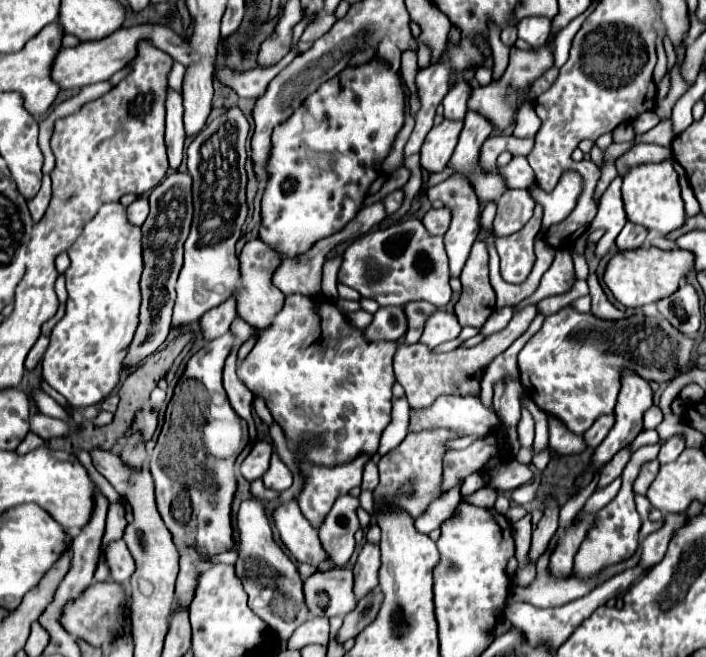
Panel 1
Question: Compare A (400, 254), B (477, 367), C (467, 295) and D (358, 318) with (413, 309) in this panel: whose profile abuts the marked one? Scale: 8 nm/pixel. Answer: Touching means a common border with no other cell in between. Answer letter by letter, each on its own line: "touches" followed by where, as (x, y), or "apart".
A: touches (421, 299)
B: touches (410, 342)
C: apart
D: apart

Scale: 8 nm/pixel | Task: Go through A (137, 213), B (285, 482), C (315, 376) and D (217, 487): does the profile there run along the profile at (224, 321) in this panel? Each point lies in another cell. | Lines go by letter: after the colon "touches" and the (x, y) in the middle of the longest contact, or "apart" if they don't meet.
A: apart
B: apart
C: apart
D: touches (217, 337)

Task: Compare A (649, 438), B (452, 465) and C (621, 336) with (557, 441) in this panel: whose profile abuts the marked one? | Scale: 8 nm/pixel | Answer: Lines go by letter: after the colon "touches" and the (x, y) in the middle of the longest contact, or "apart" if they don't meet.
A: apart
B: apart
C: touches (564, 424)

